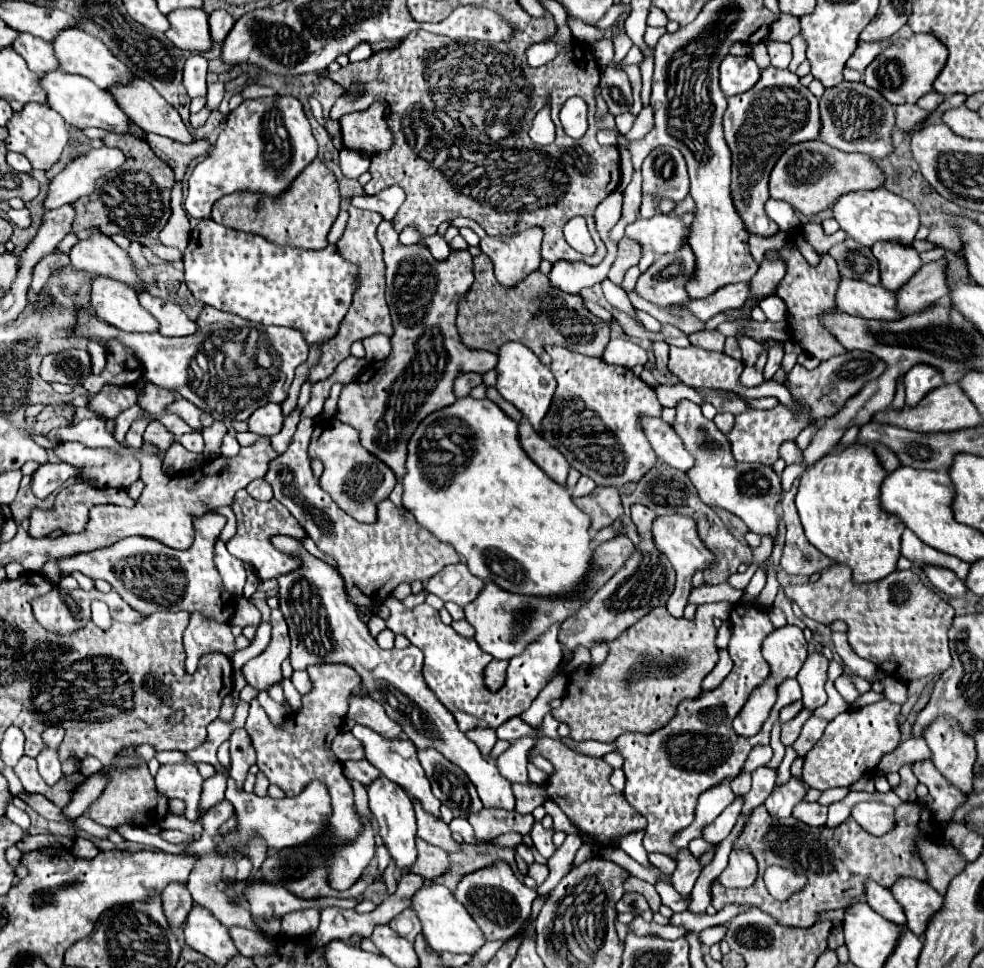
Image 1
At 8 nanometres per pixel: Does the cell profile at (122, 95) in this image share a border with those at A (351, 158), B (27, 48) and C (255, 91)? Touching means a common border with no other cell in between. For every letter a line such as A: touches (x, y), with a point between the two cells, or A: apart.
A: apart
B: apart
C: apart

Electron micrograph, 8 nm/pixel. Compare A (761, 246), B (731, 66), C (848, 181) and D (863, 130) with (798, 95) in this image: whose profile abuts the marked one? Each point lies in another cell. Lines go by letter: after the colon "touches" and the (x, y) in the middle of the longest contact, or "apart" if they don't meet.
A: touches (764, 236)
B: touches (749, 88)
C: touches (780, 156)
D: touches (819, 118)

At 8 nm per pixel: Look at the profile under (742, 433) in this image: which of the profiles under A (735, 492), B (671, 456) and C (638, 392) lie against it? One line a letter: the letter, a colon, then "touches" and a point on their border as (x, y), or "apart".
A: touches (742, 461)
B: apart
C: apart

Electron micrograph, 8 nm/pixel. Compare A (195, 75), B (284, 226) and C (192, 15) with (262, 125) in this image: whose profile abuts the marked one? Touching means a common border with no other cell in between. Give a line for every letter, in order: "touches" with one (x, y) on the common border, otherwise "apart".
A: apart
B: touches (262, 192)
C: apart

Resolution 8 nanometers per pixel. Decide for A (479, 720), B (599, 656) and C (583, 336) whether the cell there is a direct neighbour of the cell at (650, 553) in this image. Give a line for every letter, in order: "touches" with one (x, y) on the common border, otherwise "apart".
A: touches (558, 639)
B: touches (598, 641)
C: apart

